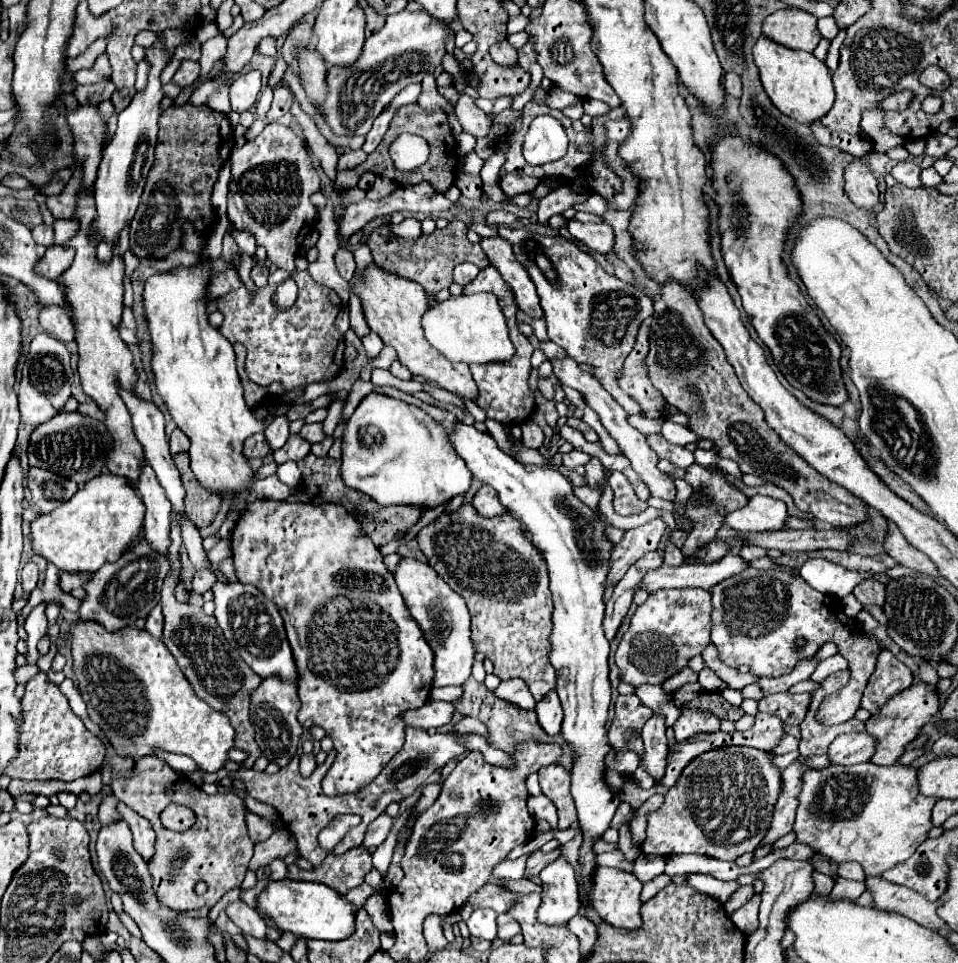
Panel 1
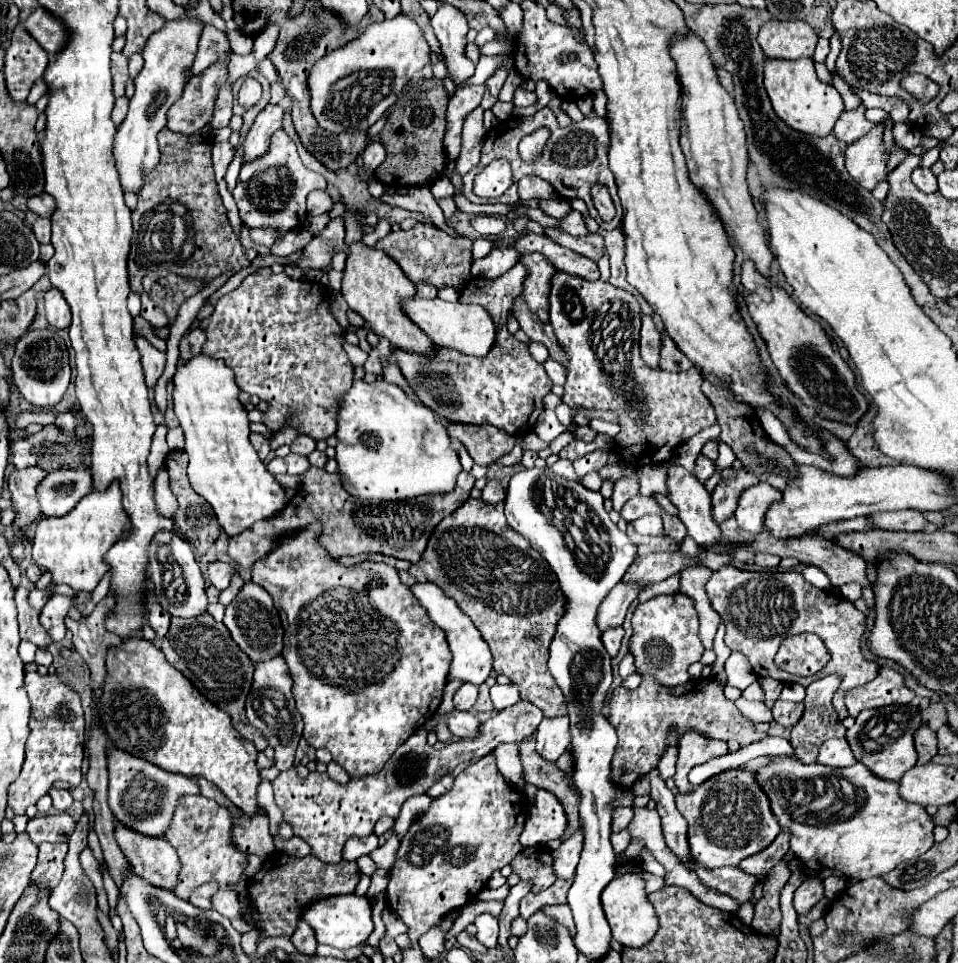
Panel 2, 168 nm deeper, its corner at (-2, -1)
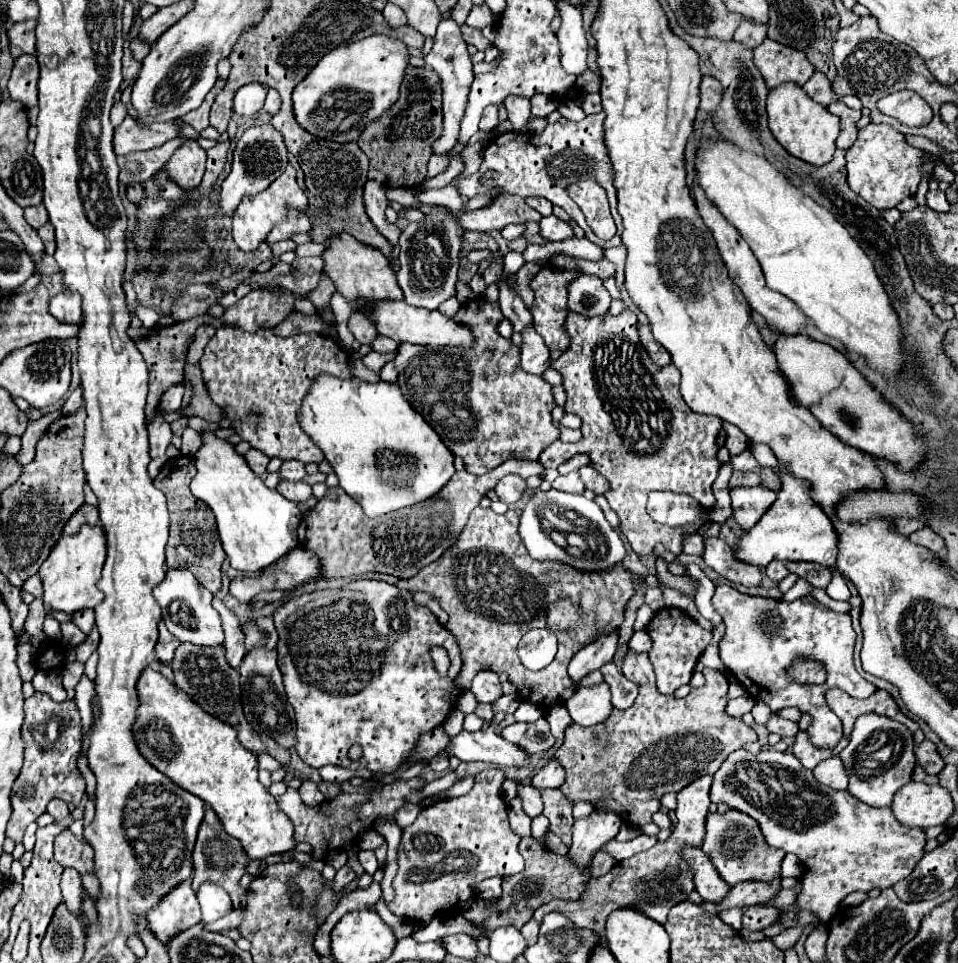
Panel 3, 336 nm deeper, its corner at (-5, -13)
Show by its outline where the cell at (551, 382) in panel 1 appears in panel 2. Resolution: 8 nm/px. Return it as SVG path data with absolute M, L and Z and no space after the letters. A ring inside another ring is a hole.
M493 248L485 258L475 260L471 274L473 276L501 276L515 262L519 262L521 254L515 248Z

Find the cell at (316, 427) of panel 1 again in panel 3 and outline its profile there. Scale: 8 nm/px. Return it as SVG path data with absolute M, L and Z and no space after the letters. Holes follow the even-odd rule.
M286 460L280 468L280 476L288 478L288 480L302 480L306 476L306 464L298 462L298 460Z

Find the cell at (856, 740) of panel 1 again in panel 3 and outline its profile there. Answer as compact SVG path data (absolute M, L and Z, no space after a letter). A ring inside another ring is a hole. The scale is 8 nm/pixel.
M832 756L828 760L822 760L814 768L814 778L834 790L844 790L848 786L848 776L844 770L844 764L838 756Z

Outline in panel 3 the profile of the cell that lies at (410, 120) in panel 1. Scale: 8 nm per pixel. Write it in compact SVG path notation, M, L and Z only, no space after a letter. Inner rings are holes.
M408 66L400 86L398 102L378 122L366 126L358 146L370 158L368 178L382 182L386 188L416 188L428 174L432 144L442 134L442 88L440 78L430 68Z

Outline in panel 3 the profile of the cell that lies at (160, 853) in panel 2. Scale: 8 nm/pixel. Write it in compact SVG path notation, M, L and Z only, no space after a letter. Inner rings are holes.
M182 880L168 894L164 894L148 912L150 930L166 944L176 932L182 932L200 922L200 910L196 894L190 888L190 880Z

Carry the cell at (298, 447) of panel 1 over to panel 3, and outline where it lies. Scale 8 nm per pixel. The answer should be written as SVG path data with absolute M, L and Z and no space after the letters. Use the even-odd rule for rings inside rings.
M284 478L284 480L280 480L280 482L278 482L276 490L278 490L278 492L282 492L286 498L290 498L290 500L294 500L294 502L308 500L308 498L310 498L310 494L312 494L312 486L310 486L310 484L306 484L304 480L294 482L294 480L286 480L286 478Z

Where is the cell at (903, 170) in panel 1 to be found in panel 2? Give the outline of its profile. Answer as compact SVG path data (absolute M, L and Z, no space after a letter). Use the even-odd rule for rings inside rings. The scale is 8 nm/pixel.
M915 168L913 174L911 174L911 178L913 178L913 184L915 184L923 194L933 194L933 192L939 190L935 174L933 174L931 170L927 170L927 168Z

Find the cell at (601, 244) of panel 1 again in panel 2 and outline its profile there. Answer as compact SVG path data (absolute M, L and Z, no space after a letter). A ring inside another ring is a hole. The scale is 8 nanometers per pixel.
M571 210L565 218L559 220L559 228L563 228L563 232L579 238L579 236L587 236L587 228L585 228L585 220L577 210Z

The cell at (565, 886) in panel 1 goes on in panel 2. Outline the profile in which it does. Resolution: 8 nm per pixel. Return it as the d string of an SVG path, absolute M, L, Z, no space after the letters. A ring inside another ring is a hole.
M579 828L575 834L563 840L561 846L553 852L553 860L555 860L553 868L555 868L557 878L565 878L565 880L573 878L575 866L581 856L581 848L583 848L583 830Z

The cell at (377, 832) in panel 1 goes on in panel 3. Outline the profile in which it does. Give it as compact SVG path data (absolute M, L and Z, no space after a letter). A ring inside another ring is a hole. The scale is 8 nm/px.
M344 864L338 872L336 872L336 878L334 878L334 888L336 890L340 890L340 888L344 888L352 878L354 878L356 874L354 874L354 870L348 866L348 864Z

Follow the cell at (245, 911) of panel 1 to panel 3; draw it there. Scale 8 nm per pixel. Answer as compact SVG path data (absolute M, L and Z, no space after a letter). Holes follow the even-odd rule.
M202 884L198 890L202 922L214 922L232 910L232 900L226 890L214 884Z

